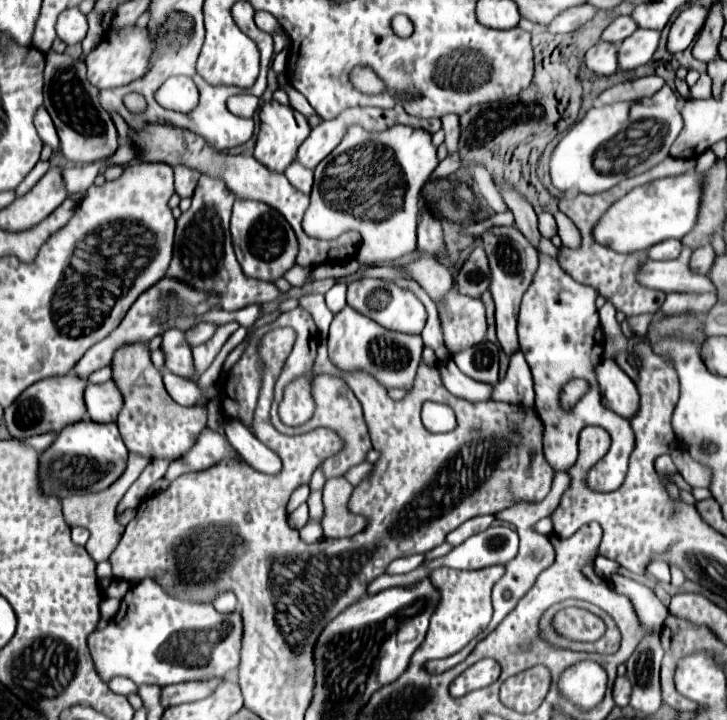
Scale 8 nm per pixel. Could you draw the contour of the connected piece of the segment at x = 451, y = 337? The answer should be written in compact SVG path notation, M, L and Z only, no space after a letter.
M454 288L446 292L438 306L440 324L444 332L444 346L450 354L470 348L486 336L484 304L478 298L462 296Z

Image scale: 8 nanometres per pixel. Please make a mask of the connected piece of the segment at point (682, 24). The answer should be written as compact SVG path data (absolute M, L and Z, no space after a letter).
M692 4L686 10L682 10L670 28L668 42L666 42L668 52L676 54L686 50L694 42L694 36L702 30L706 16L708 16L708 8L698 4Z

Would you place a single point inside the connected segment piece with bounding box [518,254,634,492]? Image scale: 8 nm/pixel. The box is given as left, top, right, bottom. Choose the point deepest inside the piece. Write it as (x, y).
(560, 336)

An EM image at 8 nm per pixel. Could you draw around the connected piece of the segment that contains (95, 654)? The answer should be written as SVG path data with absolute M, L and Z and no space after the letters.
M142 580L134 584L122 598L120 610L110 618L108 626L88 634L88 648L100 678L108 684L114 676L130 678L134 684L178 684L188 680L210 680L224 678L226 672L240 664L240 640L242 640L242 618L240 612L220 614L212 604L184 602L168 596L154 580Z

